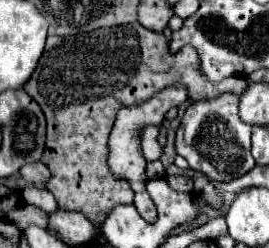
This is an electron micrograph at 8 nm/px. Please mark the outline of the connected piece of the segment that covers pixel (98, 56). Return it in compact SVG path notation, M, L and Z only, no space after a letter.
M138 22L100 28L80 36L48 36L46 50L30 80L24 84L24 90L38 102L48 122L42 162L52 174L46 182L46 190L54 194L60 210L82 212L100 228L116 204L132 204L134 192L126 182L116 180L106 164L108 136L116 112L122 106L148 100L178 80L188 86L188 97L193 102L216 98L222 92L242 94L248 86L246 78L238 76L222 82L206 80L192 46L170 54L164 34L142 28Z

